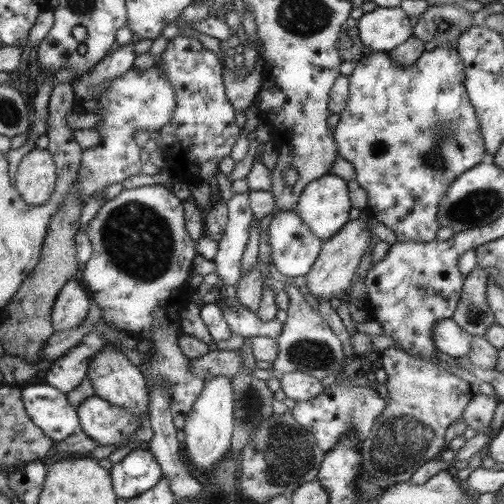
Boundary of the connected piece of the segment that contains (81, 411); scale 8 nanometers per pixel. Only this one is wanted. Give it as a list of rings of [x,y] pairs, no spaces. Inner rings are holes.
[[[95,394],[78,405],[77,413],[78,426],[97,446],[121,444],[140,427],[141,420]]]

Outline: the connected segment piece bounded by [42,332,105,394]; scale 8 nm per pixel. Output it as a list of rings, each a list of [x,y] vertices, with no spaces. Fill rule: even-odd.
[[[93,332],[81,337],[77,346],[56,358],[50,369],[43,373],[43,382],[58,387],[63,394],[73,390],[83,380],[90,368],[90,362],[105,344],[105,340]]]

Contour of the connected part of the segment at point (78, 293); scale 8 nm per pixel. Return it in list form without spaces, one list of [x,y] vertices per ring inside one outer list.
[[[72,278],[62,286],[53,303],[50,318],[54,332],[71,331],[82,326],[89,308],[89,296],[81,288],[79,280]]]

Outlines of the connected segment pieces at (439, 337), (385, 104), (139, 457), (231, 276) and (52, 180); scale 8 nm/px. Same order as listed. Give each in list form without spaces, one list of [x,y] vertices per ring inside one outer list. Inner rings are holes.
[[[452,318],[437,321],[430,334],[434,348],[451,358],[467,354],[470,334],[467,334]]]
[[[439,46],[430,51],[423,51],[421,56],[411,66],[397,66],[386,53],[371,52],[356,62],[348,77],[349,99],[334,127],[334,138],[338,146],[338,154],[352,164],[356,174],[354,181],[366,192],[367,204],[365,214],[393,230],[397,242],[431,242],[435,240],[436,230],[440,228],[437,221],[438,202],[445,197],[446,190],[466,170],[473,169],[479,163],[488,163],[492,154],[486,149],[486,140],[482,138],[479,118],[471,107],[466,94],[465,70],[458,51],[453,46]]]
[[[147,450],[129,452],[110,469],[115,494],[125,501],[138,497],[157,485],[162,478],[157,460]]]
[[[245,193],[234,194],[224,205],[227,209],[227,222],[212,262],[218,280],[223,280],[224,286],[229,288],[240,279],[241,254],[249,237],[252,210]]]
[[[36,146],[27,152],[20,160],[15,174],[15,190],[22,195],[23,202],[31,206],[42,205],[49,200],[51,193],[57,185],[57,171],[55,170],[53,156],[45,149]]]

